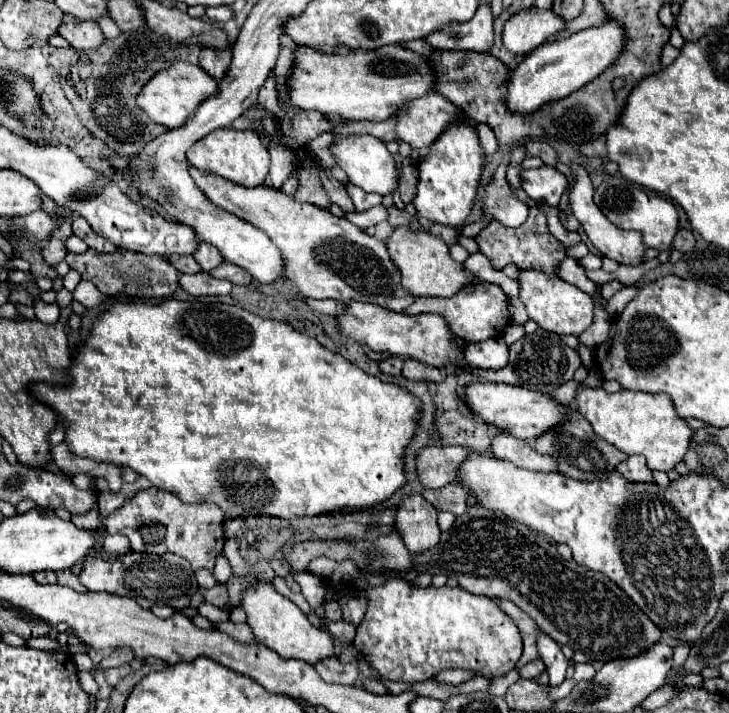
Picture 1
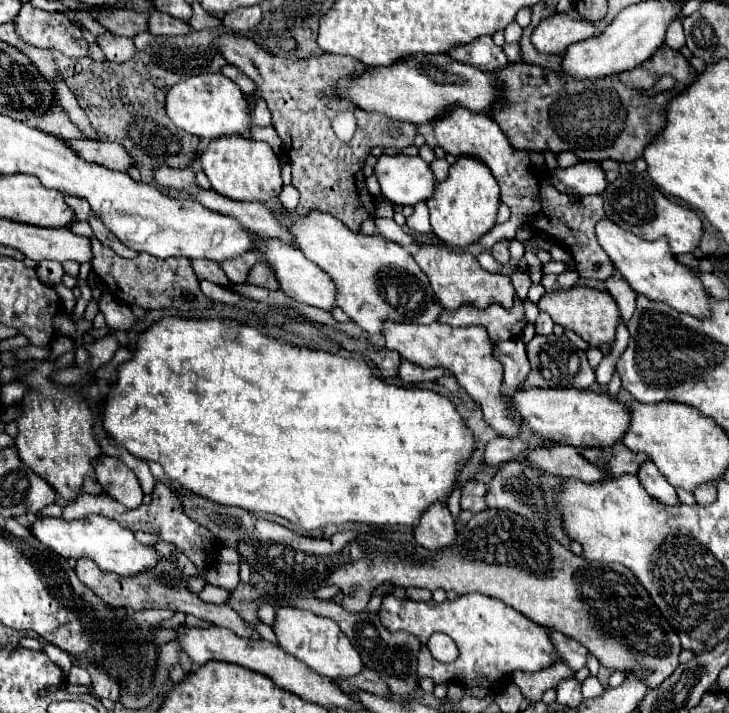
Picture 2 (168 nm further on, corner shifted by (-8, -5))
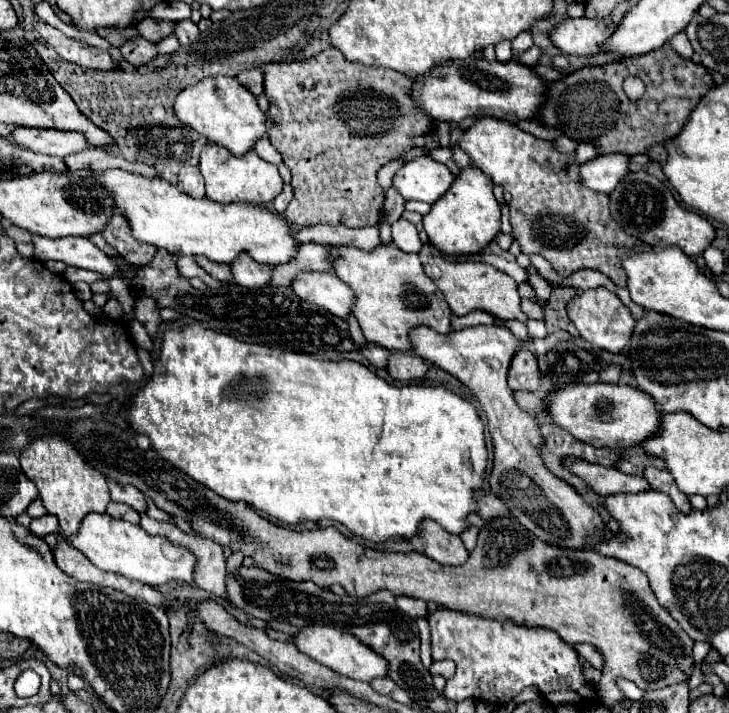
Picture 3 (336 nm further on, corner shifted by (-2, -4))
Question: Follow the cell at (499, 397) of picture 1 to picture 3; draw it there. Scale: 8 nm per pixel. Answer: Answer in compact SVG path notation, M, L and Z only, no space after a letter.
M573 384L553 390L547 396L547 414L551 422L569 432L575 440L587 442L595 448L629 448L643 440L645 434L657 432L661 412L651 396L627 384Z

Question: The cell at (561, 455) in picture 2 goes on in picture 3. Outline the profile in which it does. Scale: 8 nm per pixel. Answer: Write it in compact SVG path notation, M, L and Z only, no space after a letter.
M563 458L563 466L571 474L579 476L599 496L649 490L649 484L645 478L629 476L617 468L607 468L607 466L599 466L599 464L591 464L585 460L575 460L575 458Z

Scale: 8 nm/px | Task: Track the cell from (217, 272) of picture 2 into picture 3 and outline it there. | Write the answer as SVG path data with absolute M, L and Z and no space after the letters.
M197 256L195 260L197 260L197 264L199 264L199 266L209 274L209 276L213 276L215 280L231 282L231 268L229 268L229 264L217 264L217 262L205 260L203 256Z

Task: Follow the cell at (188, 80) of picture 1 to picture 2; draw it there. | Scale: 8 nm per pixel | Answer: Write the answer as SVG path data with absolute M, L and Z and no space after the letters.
M205 73L189 77L177 85L173 85L167 93L165 103L169 119L183 131L203 137L217 139L229 135L245 135L251 125L251 107L241 93L241 89L231 83L223 73Z

